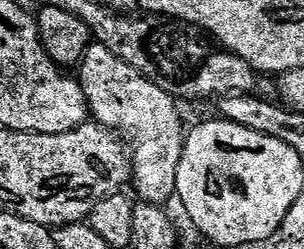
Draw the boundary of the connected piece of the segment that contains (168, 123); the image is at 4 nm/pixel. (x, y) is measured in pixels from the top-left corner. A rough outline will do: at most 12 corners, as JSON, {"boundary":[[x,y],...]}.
{"boundary":[[107,47],[79,80],[92,120],[137,144],[131,185],[164,206],[187,133],[178,102]]}

